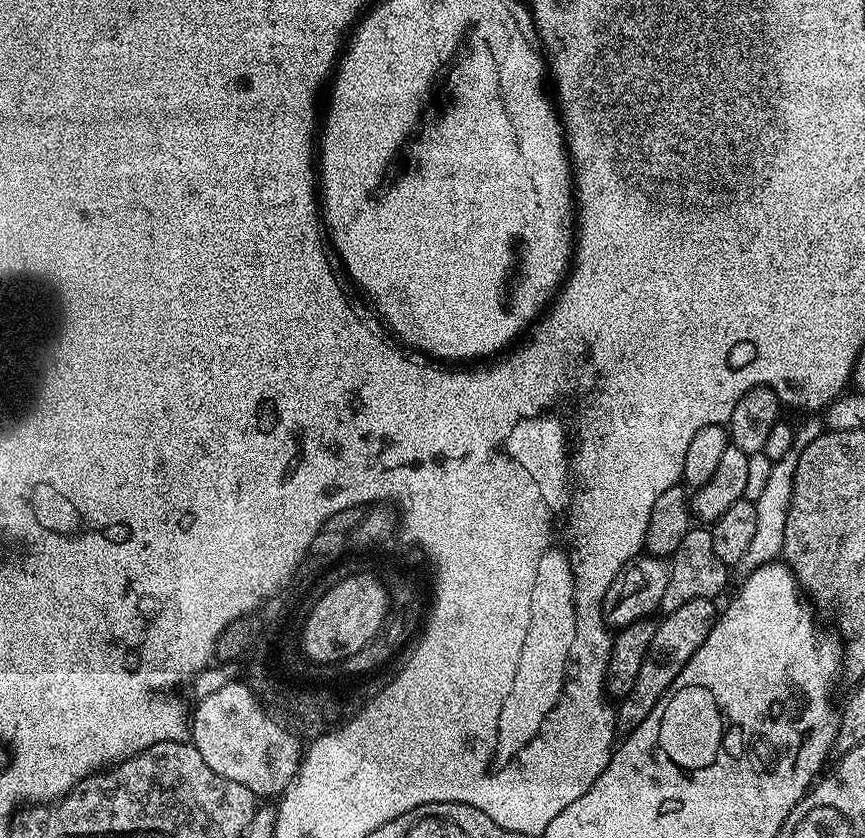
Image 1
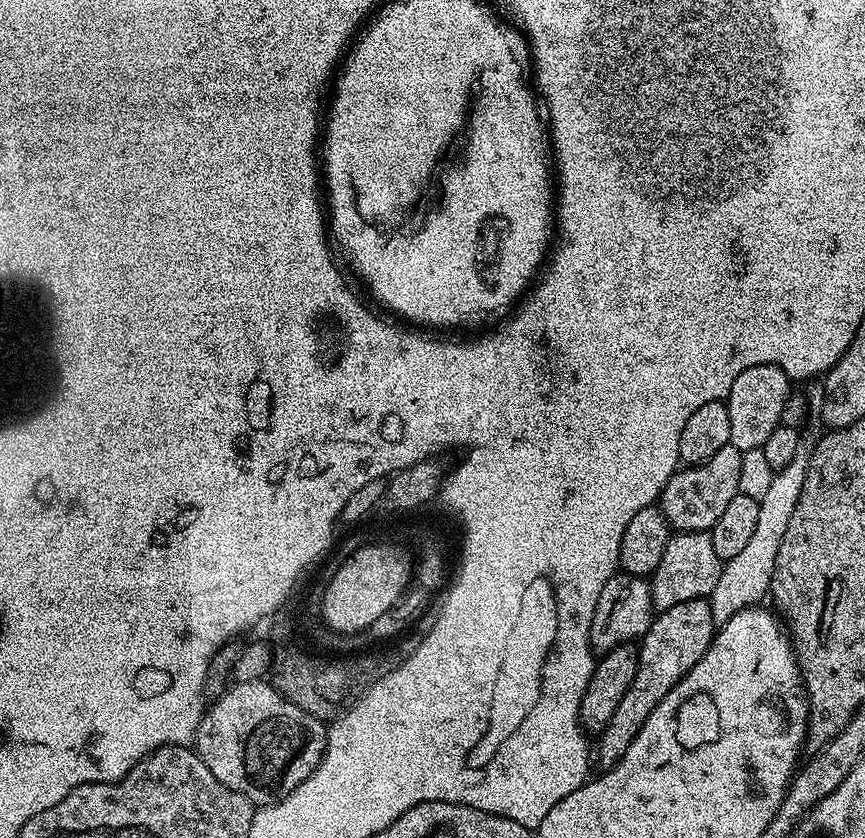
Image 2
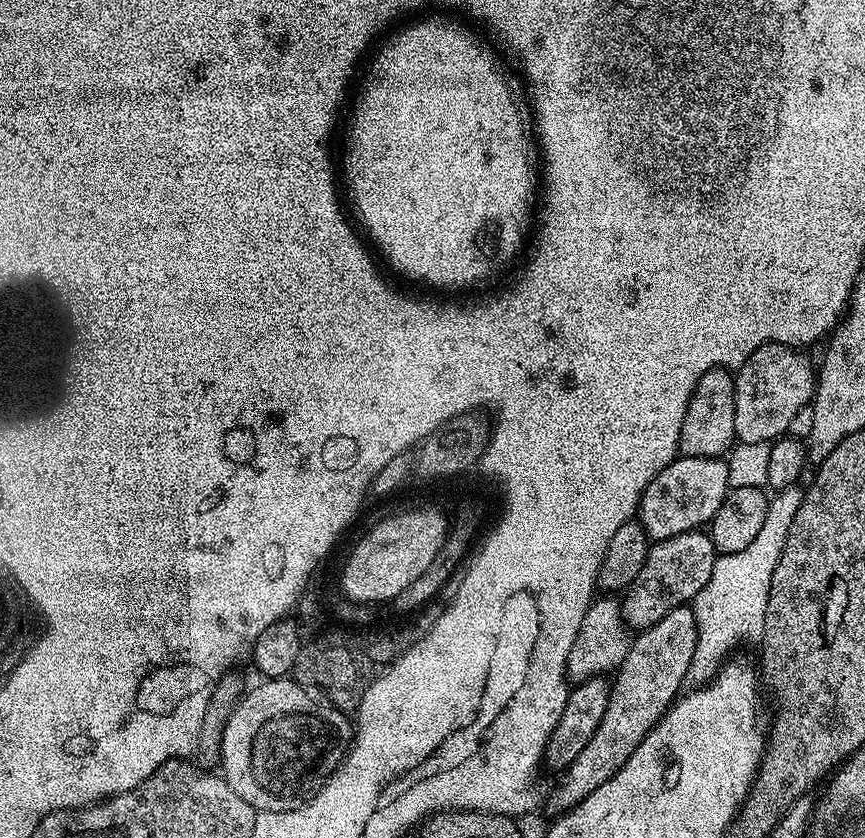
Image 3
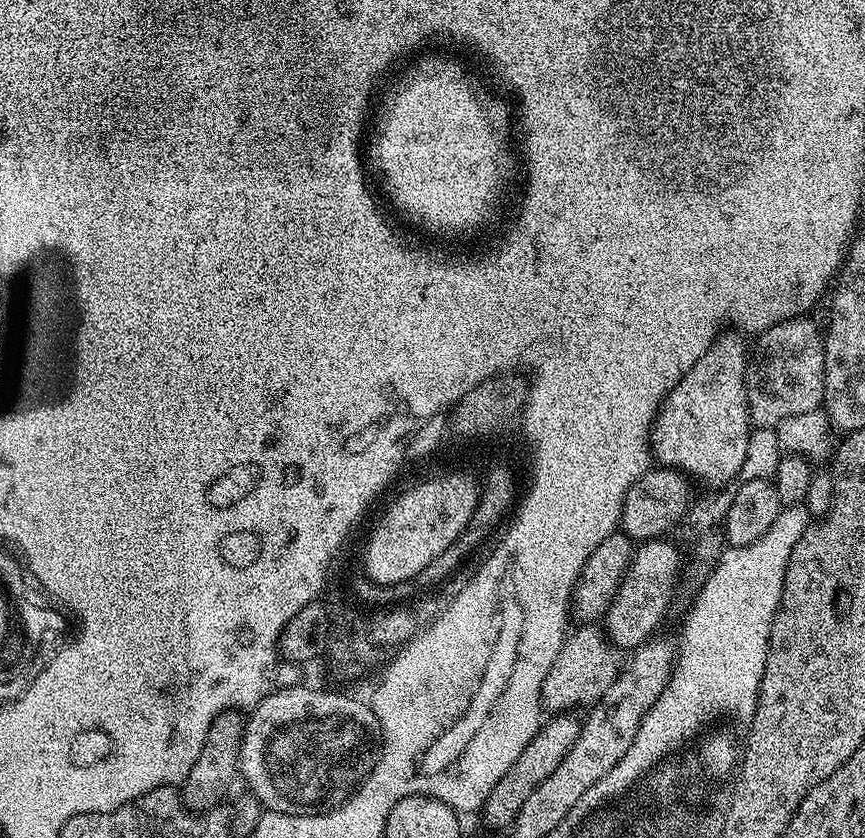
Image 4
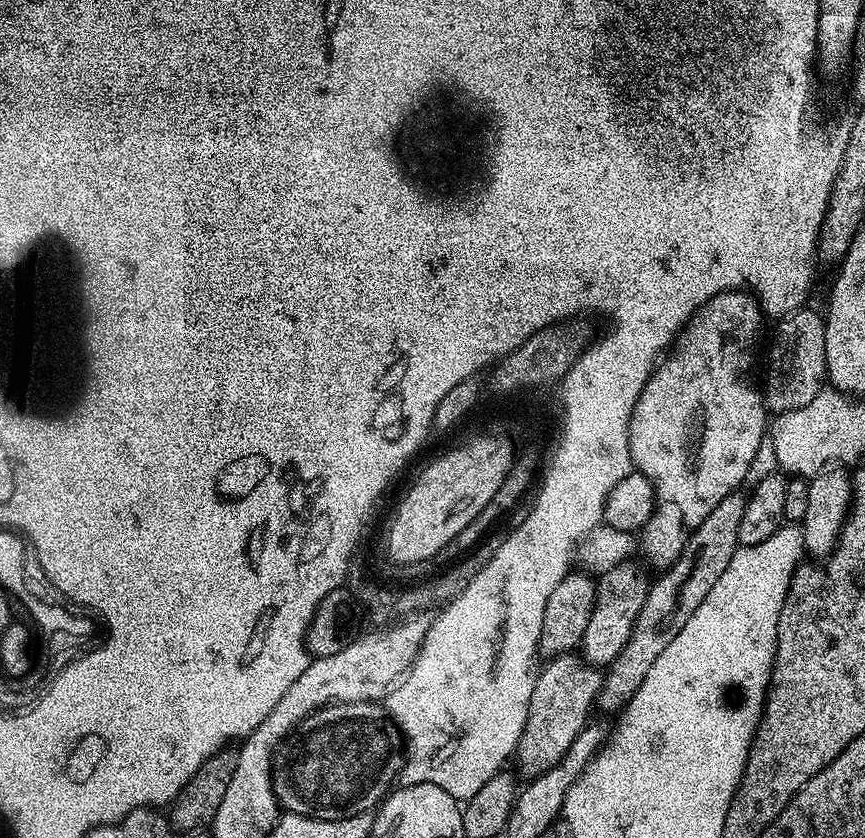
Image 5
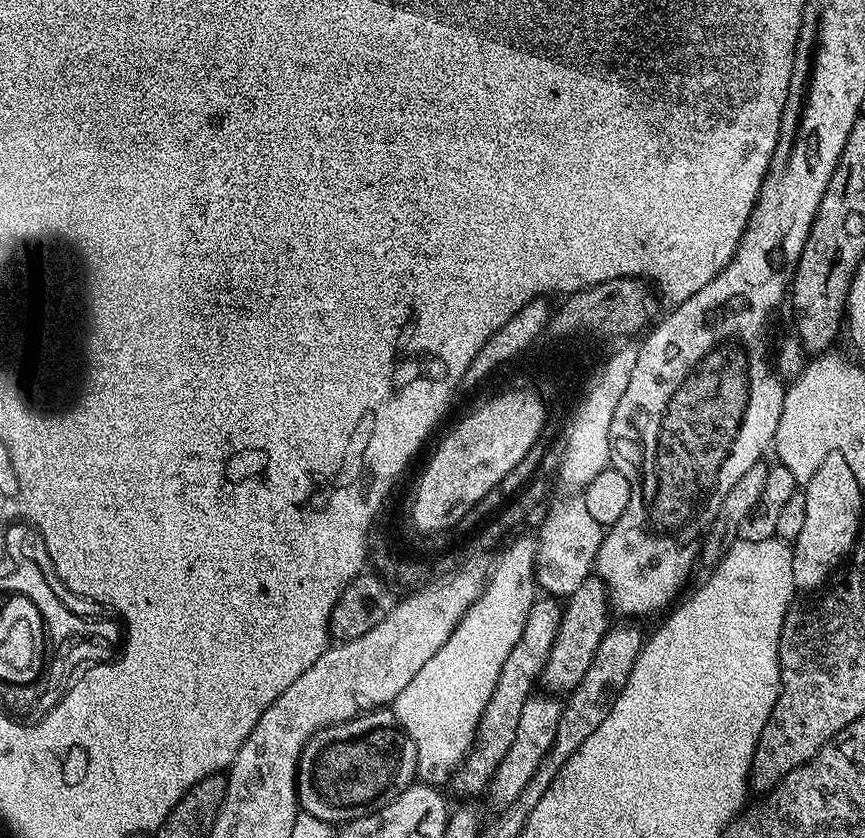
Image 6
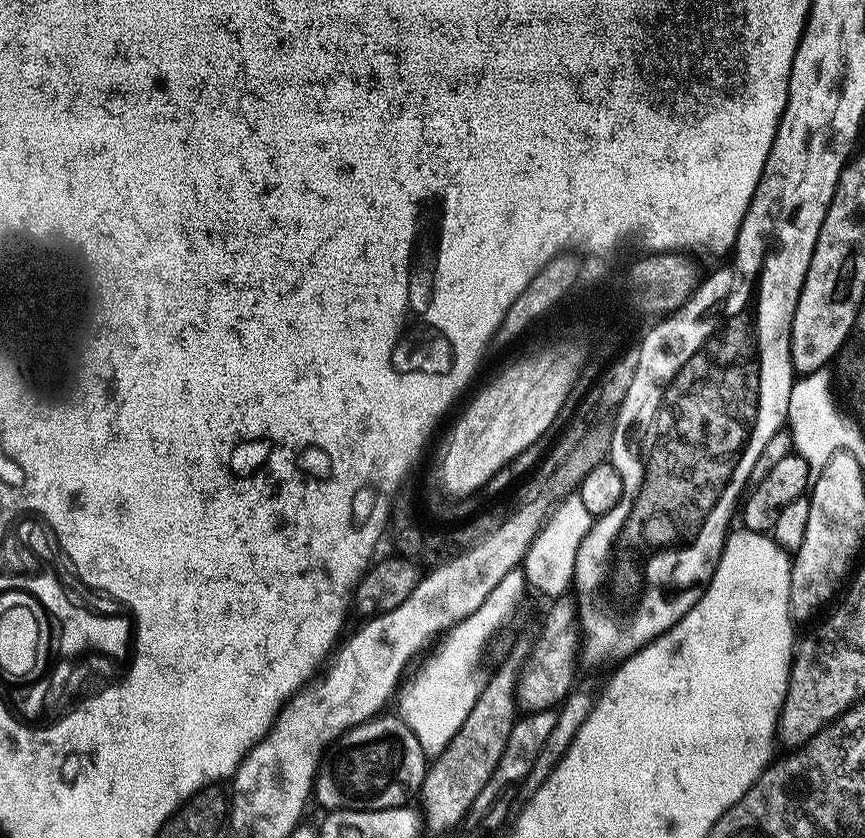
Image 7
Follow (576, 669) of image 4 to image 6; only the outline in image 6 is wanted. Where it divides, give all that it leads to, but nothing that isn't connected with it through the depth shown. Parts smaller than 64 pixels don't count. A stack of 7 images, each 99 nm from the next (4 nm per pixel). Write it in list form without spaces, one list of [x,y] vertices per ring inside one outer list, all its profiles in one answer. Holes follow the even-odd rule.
[[[533,694],[528,697],[526,706],[522,706],[522,714],[518,717],[518,730],[514,734],[514,742],[510,742],[510,750],[506,750],[506,758],[494,770],[492,779],[488,782],[486,797],[493,804],[493,809],[508,808],[522,794],[530,778],[538,770],[542,758],[548,753],[549,746],[554,742],[554,734],[558,734],[558,724],[562,718],[564,705],[555,695]]]

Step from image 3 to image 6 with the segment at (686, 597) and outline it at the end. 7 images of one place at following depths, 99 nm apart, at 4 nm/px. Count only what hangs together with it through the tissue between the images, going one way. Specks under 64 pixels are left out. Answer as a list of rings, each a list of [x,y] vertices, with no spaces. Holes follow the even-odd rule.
[[[592,574],[578,590],[574,590],[567,597],[563,609],[558,638],[550,650],[550,658],[546,662],[542,677],[542,684],[545,684],[548,687],[545,689],[552,694],[573,692],[578,682],[582,682],[586,670],[590,670],[590,662],[594,662],[594,654],[598,654],[602,638],[608,633],[610,627],[608,588],[599,576]]]

